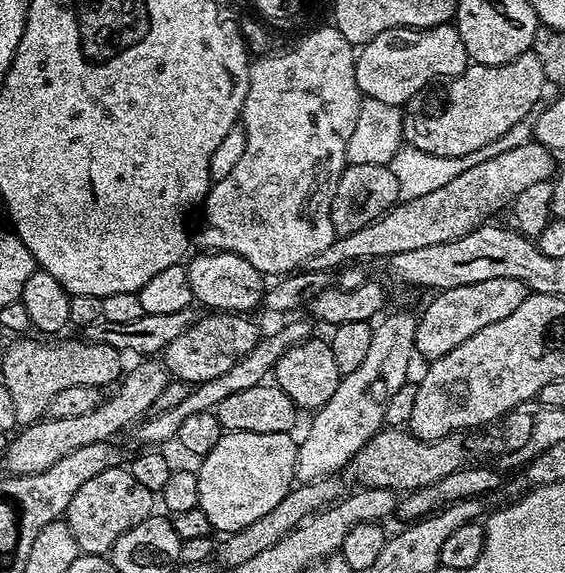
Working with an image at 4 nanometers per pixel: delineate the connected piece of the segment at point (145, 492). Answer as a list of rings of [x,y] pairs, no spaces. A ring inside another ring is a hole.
[[[118,465],[93,475],[93,479],[88,479],[77,490],[77,495],[69,499],[65,520],[73,539],[77,539],[80,553],[107,555],[110,554],[113,543],[117,543],[125,531],[137,527],[137,523],[156,512],[155,505],[157,509],[156,494],[151,493],[149,487],[137,483],[130,468]]]

